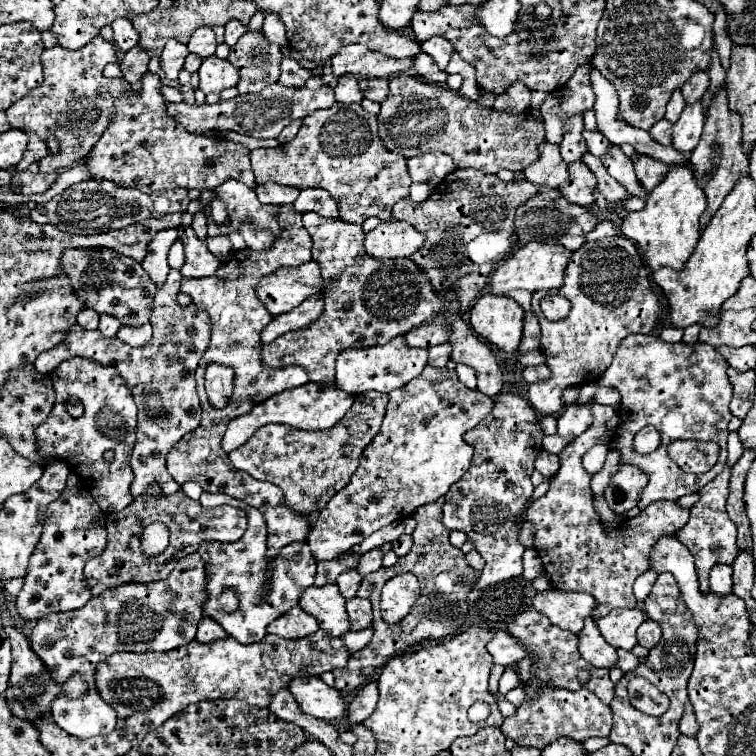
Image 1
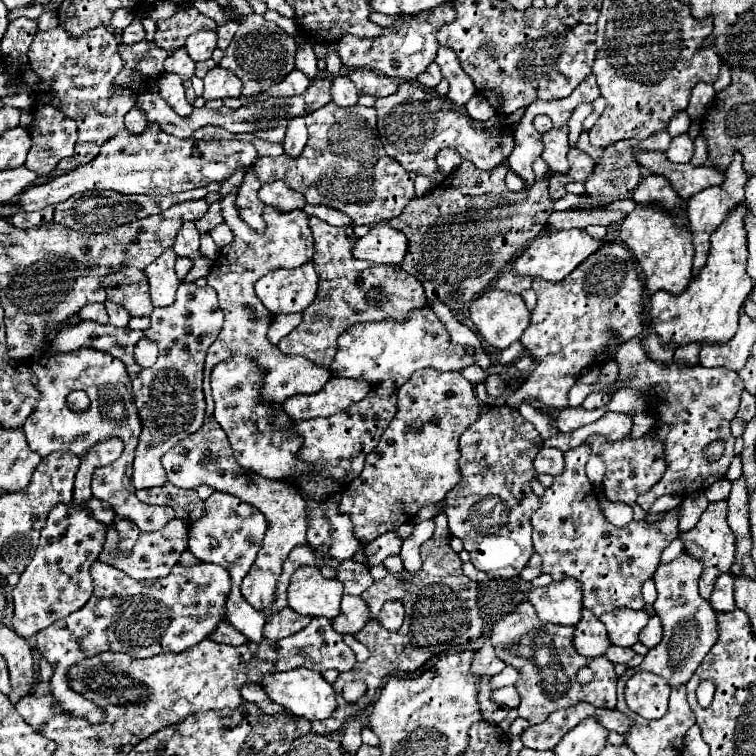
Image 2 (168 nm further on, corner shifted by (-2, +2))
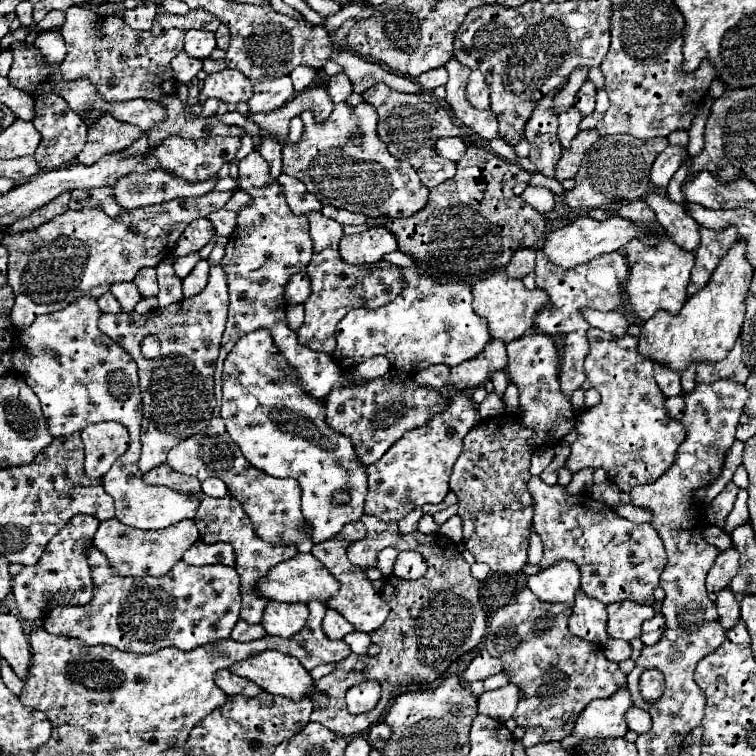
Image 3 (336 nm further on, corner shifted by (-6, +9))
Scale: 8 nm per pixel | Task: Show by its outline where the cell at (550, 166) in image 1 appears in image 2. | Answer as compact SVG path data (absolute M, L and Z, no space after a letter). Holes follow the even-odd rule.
M560 127L560 129L552 129L548 133L542 135L542 143L544 143L544 151L542 151L542 159L546 161L546 165L550 167L552 173L568 173L568 127Z

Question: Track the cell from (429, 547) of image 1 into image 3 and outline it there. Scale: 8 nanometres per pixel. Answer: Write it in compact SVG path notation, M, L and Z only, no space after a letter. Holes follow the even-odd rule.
M362 516L362 522L366 524L366 538L354 542L348 548L348 558L354 564L362 568L374 566L376 554L382 548L392 546L396 550L420 552L428 562L428 572L420 580L400 580L396 576L390 576L384 582L380 596L388 602L390 616L376 632L370 634L372 642L380 644L380 654L376 658L350 656L352 660L340 660L332 674L314 682L312 692L326 694L328 704L326 708L314 704L310 722L320 722L340 736L360 734L368 730L368 726L374 726L378 718L388 710L388 702L398 694L398 688L412 682L432 684L436 678L446 674L452 662L482 642L488 626L488 616L480 604L480 582L472 578L470 566L462 560L462 554L456 550L456 544L450 542L450 538L444 538L440 532L426 536L418 530L412 534L400 534L396 522L382 522L374 516ZM370 678L378 680L382 686L382 700L378 704L378 710L354 716L346 710L344 696L354 684Z

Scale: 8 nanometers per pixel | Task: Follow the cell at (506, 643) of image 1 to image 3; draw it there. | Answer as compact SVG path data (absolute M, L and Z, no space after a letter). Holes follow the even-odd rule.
M480 650L480 654L472 660L472 664L464 670L462 682L472 684L476 680L486 680L488 676L494 676L502 672L502 662L498 658L492 658L486 650Z

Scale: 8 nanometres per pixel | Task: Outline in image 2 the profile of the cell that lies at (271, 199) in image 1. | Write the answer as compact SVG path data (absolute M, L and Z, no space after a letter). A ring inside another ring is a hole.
M272 181L268 185L262 185L258 191L258 197L266 205L272 205L276 209L286 209L286 211L302 209L306 203L304 195L288 189L288 185L284 185L284 181Z

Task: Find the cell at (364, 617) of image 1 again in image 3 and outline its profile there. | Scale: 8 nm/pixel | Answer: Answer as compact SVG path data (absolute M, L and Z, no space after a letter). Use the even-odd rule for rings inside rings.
M328 608L322 620L322 630L330 640L342 640L348 632L354 632L354 626L342 614Z

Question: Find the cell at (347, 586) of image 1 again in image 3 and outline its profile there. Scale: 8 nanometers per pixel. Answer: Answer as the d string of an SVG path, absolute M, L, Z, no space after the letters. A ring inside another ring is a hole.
M350 522L350 524L344 526L344 528L340 530L340 534L336 534L334 538L314 544L312 554L314 554L314 556L330 570L330 574L340 582L338 594L326 600L326 608L332 608L332 610L340 612L358 632L370 634L370 632L378 630L378 628L384 624L384 620L386 620L388 614L390 614L390 608L388 608L388 604L380 598L380 594L374 592L372 582L366 578L364 570L362 570L360 566L354 566L354 564L348 560L348 556L346 556L346 548L348 548L352 542L362 540L362 538L366 538L366 526L364 526L362 522Z

